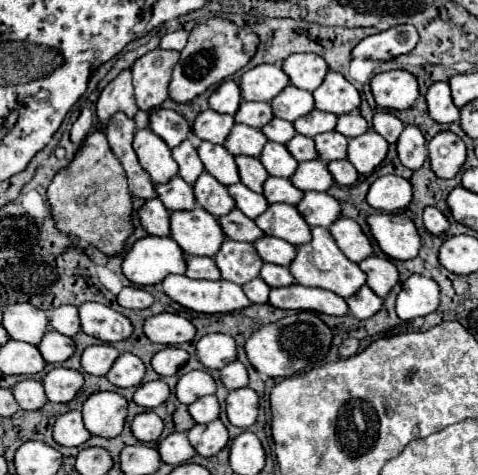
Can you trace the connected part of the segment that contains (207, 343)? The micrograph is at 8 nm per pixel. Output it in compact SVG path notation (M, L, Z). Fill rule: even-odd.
M210 333L196 343L196 355L206 369L222 369L236 359L236 343L228 335Z

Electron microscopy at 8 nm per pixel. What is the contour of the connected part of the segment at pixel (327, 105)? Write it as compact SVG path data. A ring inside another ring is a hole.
M334 71L328 73L324 85L320 85L320 89L316 89L312 95L316 101L316 109L334 115L352 113L360 107L362 101L358 89L342 73L334 73Z

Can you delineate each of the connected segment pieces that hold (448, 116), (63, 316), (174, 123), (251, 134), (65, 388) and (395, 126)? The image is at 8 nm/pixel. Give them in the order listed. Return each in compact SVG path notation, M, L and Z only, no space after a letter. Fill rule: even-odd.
M444 81L434 83L428 89L426 101L428 101L428 113L434 121L454 123L460 119L460 109L452 101L452 91L450 91L448 83L444 83Z
M62 305L56 307L48 313L48 325L50 329L66 335L66 337L74 337L80 331L80 319L76 313L74 305Z
M152 109L150 111L150 129L158 137L162 137L170 149L178 147L184 139L188 139L188 133L192 131L188 121L172 109Z
M236 123L228 141L224 147L232 155L250 155L250 157L260 157L264 145L268 143L268 137L260 129L252 129L248 125Z
M56 367L46 373L44 377L44 391L48 401L52 403L68 403L76 397L80 391L84 379L78 371L66 369L66 367Z
M374 113L374 131L380 133L388 143L396 143L404 131L404 123L392 113Z

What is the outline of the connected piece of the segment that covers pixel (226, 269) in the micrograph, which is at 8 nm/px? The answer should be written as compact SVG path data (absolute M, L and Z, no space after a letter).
M224 241L222 249L214 257L222 279L244 285L260 275L260 269L264 261L256 253L256 247L252 243L240 243L240 241Z

